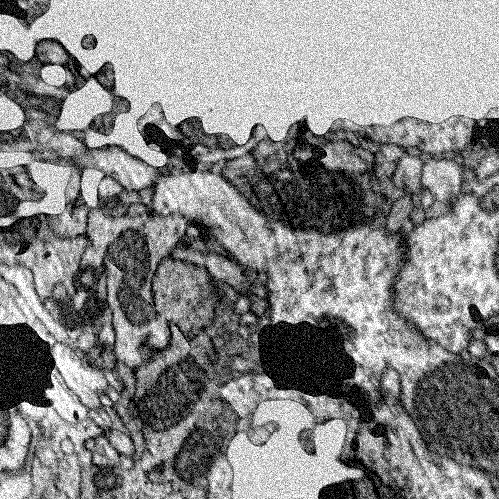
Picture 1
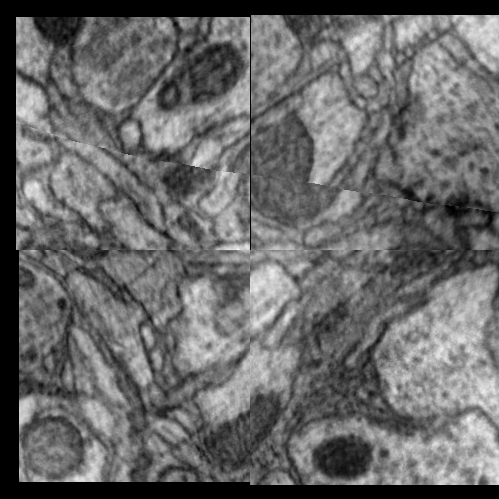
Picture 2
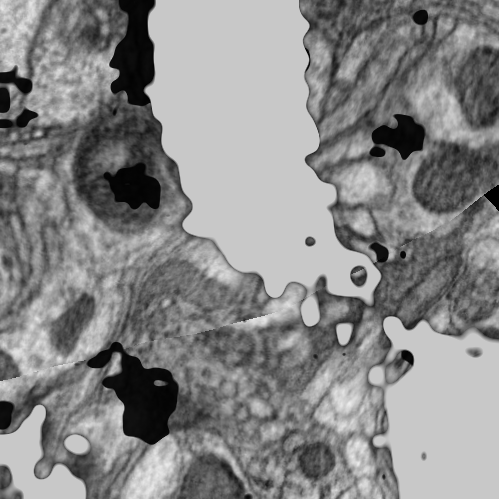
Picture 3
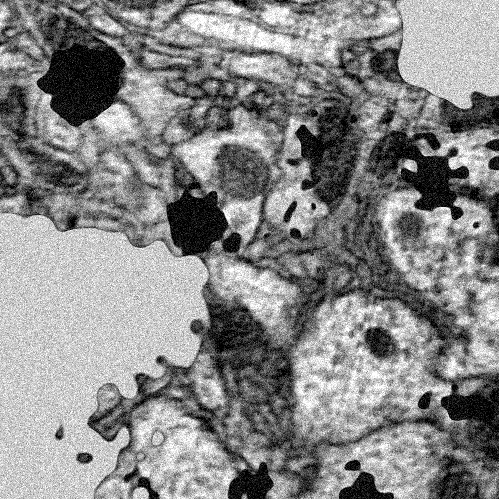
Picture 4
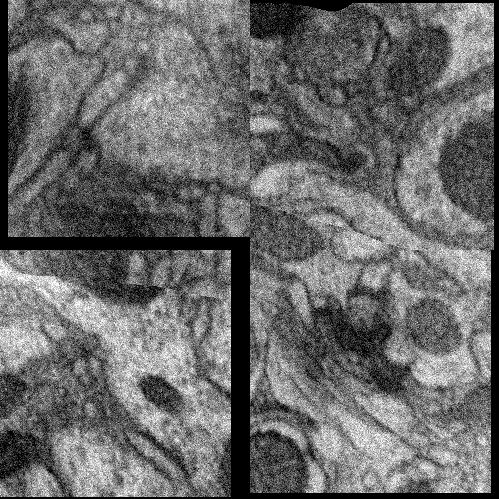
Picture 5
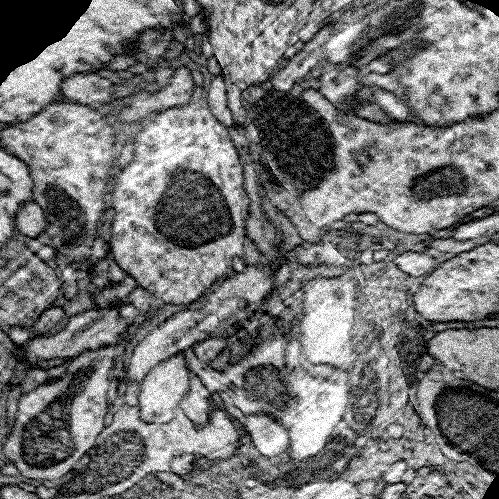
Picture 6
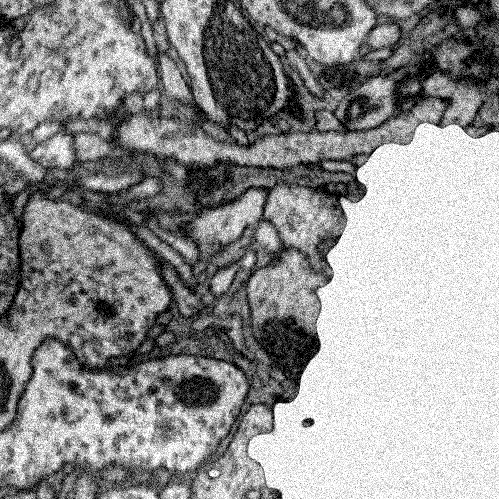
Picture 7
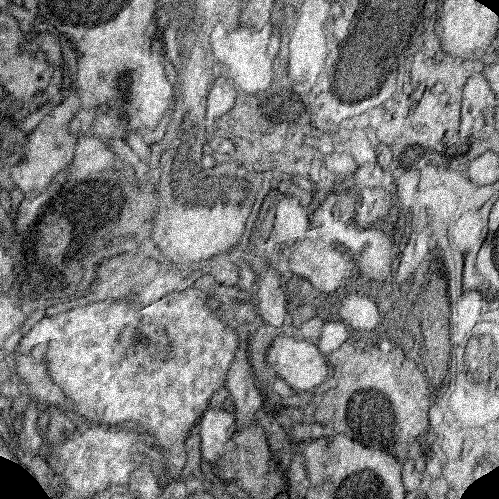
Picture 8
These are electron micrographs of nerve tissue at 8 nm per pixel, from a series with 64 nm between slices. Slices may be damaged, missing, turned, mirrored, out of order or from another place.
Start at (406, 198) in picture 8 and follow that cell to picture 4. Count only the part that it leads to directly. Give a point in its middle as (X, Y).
(275, 67)

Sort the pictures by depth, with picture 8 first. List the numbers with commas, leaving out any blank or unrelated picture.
8, 3, 6, 5, 1, 4, 7, 2

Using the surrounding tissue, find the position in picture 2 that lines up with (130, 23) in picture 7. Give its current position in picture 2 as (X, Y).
(400, 130)

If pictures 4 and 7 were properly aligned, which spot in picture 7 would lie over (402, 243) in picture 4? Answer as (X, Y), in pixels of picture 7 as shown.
(189, 379)

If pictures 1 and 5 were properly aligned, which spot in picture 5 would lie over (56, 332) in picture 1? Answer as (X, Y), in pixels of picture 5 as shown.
(333, 350)

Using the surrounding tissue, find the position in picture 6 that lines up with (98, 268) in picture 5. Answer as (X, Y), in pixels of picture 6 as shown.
(309, 136)

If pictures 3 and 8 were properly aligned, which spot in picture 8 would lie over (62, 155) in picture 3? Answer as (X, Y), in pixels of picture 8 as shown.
(24, 210)

